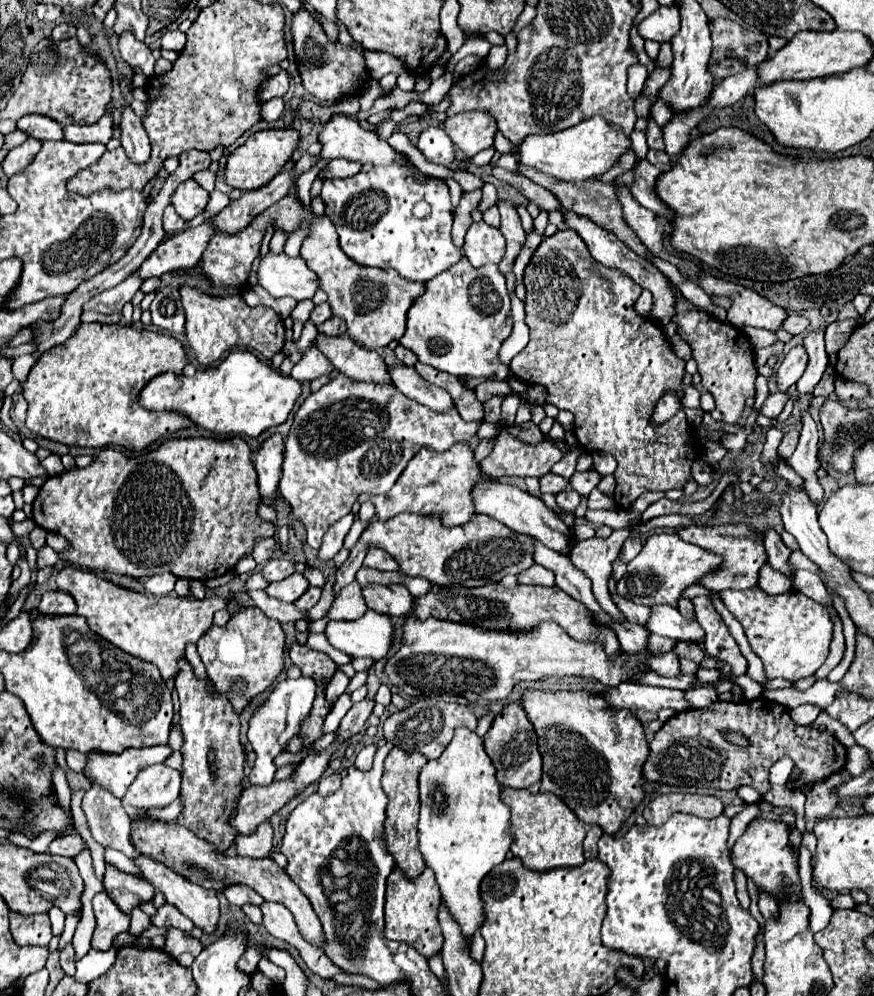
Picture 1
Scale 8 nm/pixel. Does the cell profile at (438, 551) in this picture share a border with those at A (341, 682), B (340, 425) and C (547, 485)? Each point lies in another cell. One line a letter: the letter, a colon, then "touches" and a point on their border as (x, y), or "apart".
A: apart
B: apart
C: apart

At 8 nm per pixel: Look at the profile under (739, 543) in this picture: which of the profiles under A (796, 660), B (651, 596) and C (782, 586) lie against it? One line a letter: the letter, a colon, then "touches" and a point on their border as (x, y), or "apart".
A: touches (738, 589)
B: touches (704, 548)
C: touches (759, 573)

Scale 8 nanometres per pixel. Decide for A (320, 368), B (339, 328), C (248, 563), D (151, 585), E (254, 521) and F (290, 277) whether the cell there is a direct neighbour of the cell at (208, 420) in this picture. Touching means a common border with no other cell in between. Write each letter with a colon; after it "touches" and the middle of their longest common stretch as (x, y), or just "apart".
A: touches (295, 379)
B: apart
C: apart
D: apart
E: touches (230, 437)
F: apart

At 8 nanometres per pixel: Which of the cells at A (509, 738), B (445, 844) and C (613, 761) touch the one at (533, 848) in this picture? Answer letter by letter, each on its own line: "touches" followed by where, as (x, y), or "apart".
A: touches (515, 788)
B: touches (509, 817)
C: touches (566, 806)

